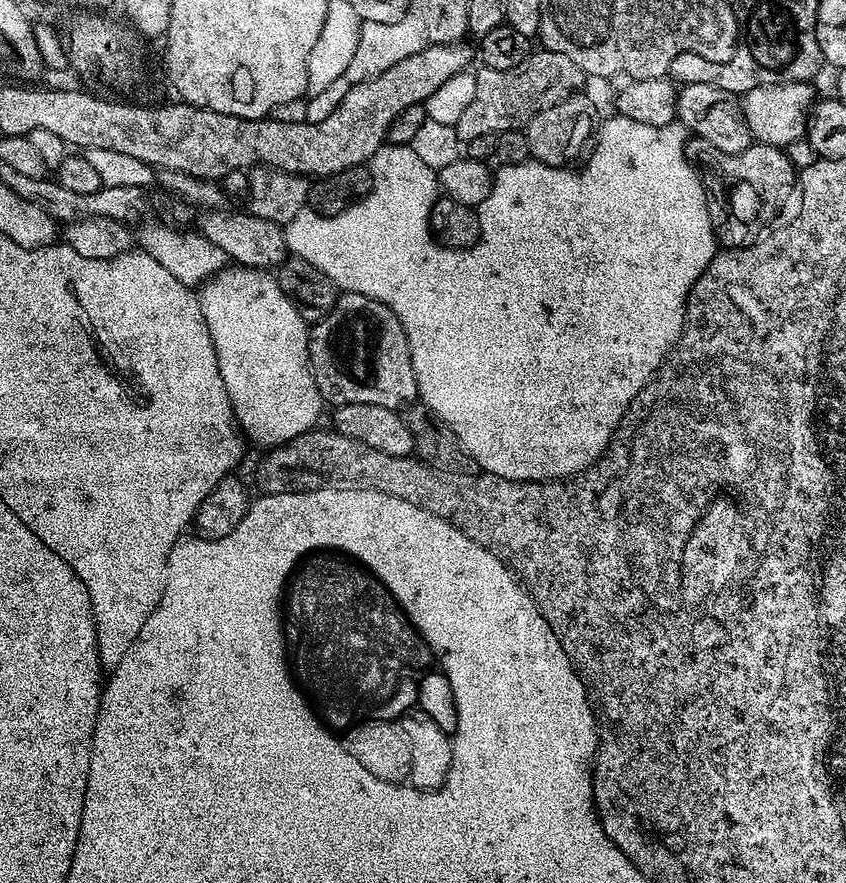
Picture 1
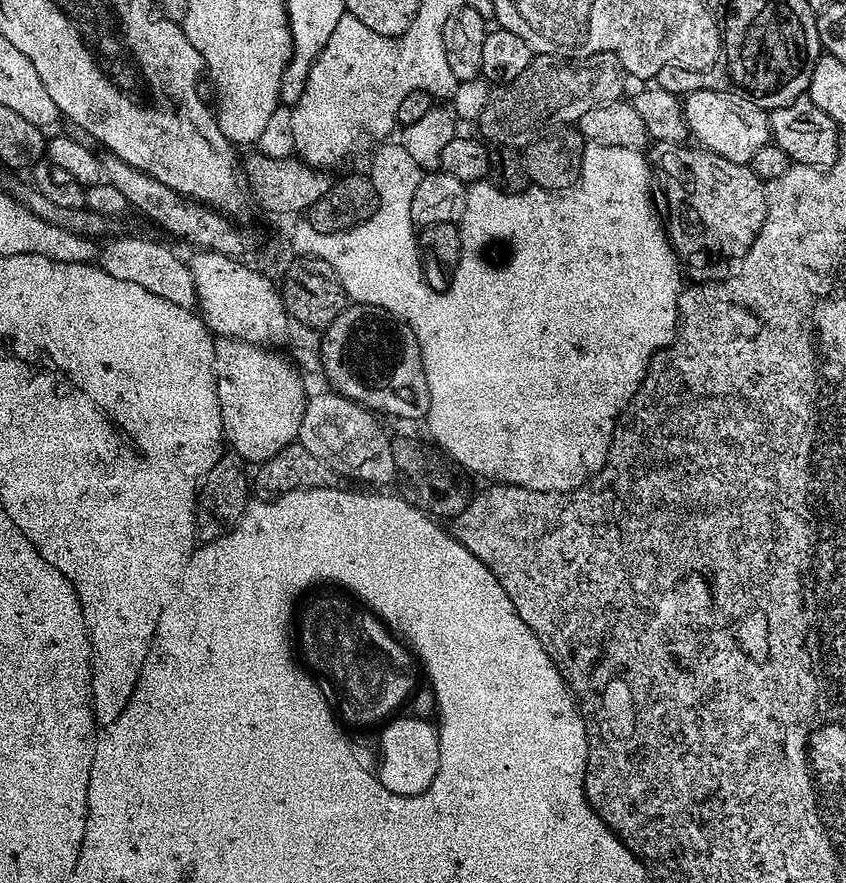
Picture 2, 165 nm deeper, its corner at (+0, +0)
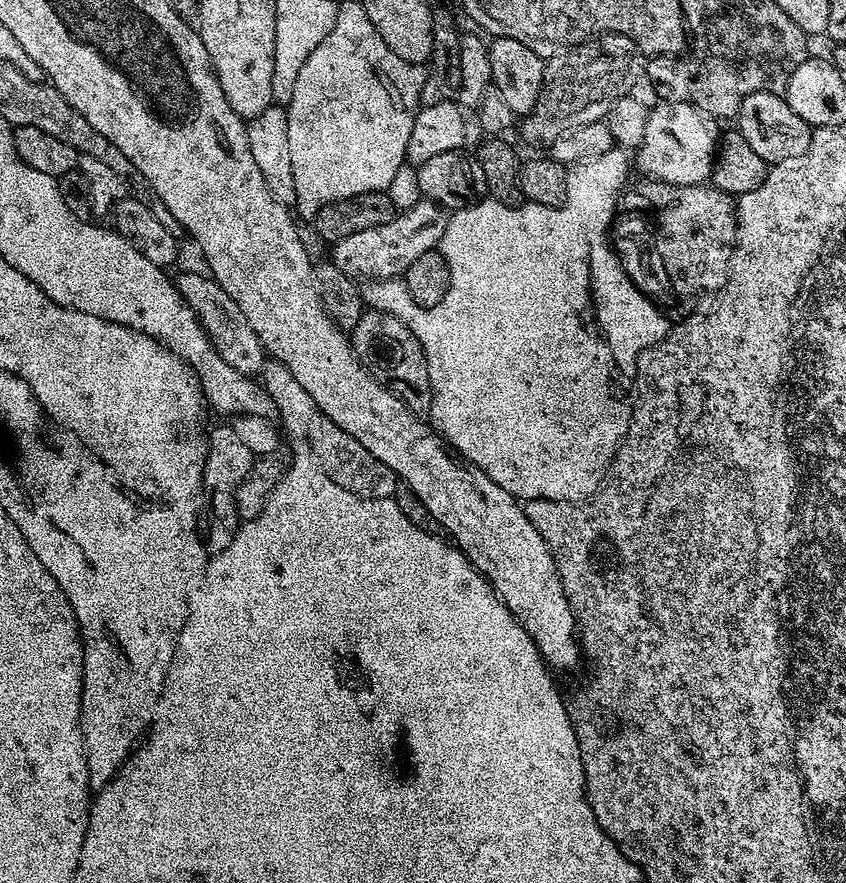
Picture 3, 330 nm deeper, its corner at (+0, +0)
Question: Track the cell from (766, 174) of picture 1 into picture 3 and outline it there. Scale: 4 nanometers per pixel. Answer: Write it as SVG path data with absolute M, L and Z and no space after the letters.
M629 183L622 203L660 216L660 256L676 280L675 295L715 297L728 283L728 265L736 242L737 201L711 186L644 183L648 184Z

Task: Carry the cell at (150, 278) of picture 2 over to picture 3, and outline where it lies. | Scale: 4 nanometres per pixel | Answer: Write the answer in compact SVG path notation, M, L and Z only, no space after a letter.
M184 272L180 277L175 277L174 283L181 298L195 310L198 322L206 330L216 352L234 370L238 370L243 376L259 375L266 363L266 353L258 334L254 334L250 322L246 322L246 314L238 310L238 302L234 302L234 298L230 298L230 294L226 294L226 290L222 290L222 286L218 286L211 275L201 272Z

